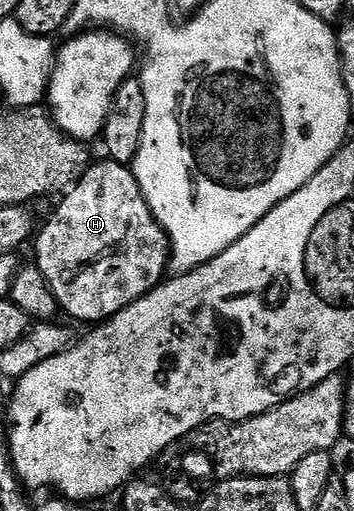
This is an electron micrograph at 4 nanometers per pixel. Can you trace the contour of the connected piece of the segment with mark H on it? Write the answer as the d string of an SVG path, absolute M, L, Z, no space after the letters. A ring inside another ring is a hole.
M102 160L102 162L94 161L87 168L87 172L83 177L70 190L66 190L58 202L61 203L58 204L57 211L46 220L45 227L42 230L40 227L36 231L35 243L37 242L37 258L35 258L35 265L39 268L39 272L43 272L43 276L47 276L47 284L51 284L51 292L55 292L57 305L64 313L66 310L77 322L100 324L106 318L113 318L123 308L127 308L132 302L139 300L144 294L148 294L150 290L154 290L156 286L161 285L169 270L169 256L171 253L169 236L166 234L165 229L155 220L151 208L145 202L145 197L139 188L137 178L129 166L108 160Z

